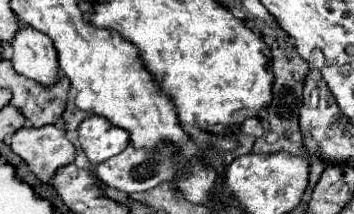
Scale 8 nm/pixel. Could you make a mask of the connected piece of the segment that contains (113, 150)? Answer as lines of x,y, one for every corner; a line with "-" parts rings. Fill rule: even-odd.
88,115
78,127
78,141
82,151
86,153
88,161
98,165
128,147
126,131
106,123
106,119
98,115

